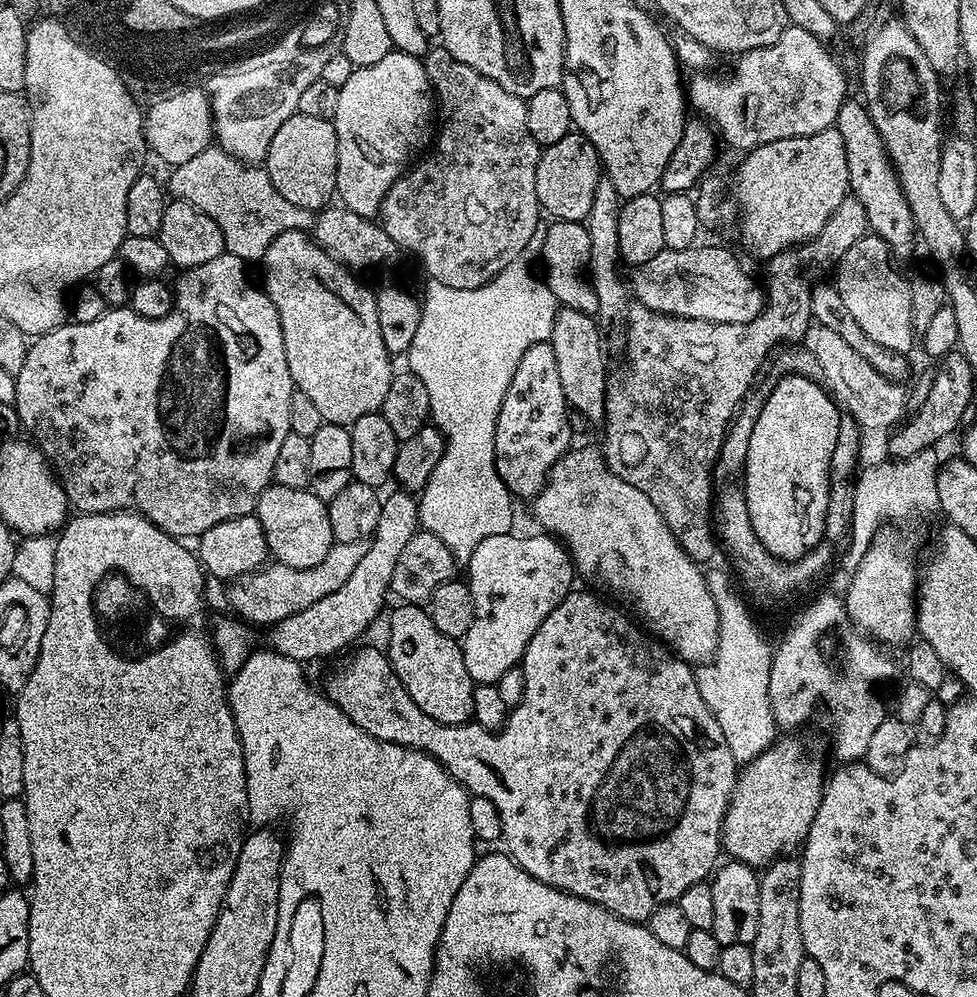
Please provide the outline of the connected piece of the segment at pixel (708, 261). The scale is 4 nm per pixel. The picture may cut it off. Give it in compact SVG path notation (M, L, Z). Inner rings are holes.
M663 248L650 262L635 265L630 279L630 292L642 305L667 316L694 318L719 324L741 324L760 316L766 303L766 292L736 261L728 248L700 248L682 250Z

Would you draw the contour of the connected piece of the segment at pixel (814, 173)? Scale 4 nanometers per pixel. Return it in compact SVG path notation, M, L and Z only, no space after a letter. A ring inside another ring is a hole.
M835 126L818 134L766 142L751 149L745 156L748 157L736 172L736 204L744 215L740 220L740 236L745 246L754 255L761 256L764 262L771 261L773 256L787 248L795 248L797 244L805 244L815 238L822 226L826 226L830 214L834 214L844 197L849 195L846 146Z

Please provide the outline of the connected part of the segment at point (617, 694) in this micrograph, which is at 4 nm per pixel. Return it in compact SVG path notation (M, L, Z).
M568 592L566 598L562 598L562 602L558 602L558 606L550 610L550 614L546 614L542 626L534 630L534 638L530 638L522 661L526 678L524 697L522 702L518 702L509 711L504 727L496 731L475 722L440 724L430 718L430 714L418 710L414 698L410 698L406 686L402 686L394 666L381 649L379 652L376 648L357 647L357 652L329 678L326 695L343 710L350 722L366 730L366 734L391 744L401 744L404 748L429 752L472 796L481 796L494 802L494 808L498 810L502 822L500 835L503 847L517 866L526 870L526 874L538 878L543 884L549 884L551 888L601 904L622 920L644 922L659 904L679 901L681 894L690 890L690 886L707 881L717 867L721 859L719 856L722 856L720 835L724 829L726 810L736 788L738 761L730 746L726 746L726 734L722 734L722 726L718 726L714 714L706 706L698 690L693 665L673 654L639 623L636 624L631 624L618 609L611 608L592 592Z

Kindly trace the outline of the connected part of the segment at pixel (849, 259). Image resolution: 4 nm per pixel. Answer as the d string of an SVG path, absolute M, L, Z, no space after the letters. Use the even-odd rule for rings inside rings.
M869 234L854 246L850 247L845 256L834 269L834 287L842 294L842 303L850 315L862 326L862 334L866 338L874 338L878 346L886 346L895 352L911 353L912 319L910 318L909 281L903 280L896 273L894 257L888 249L888 243L880 236Z

